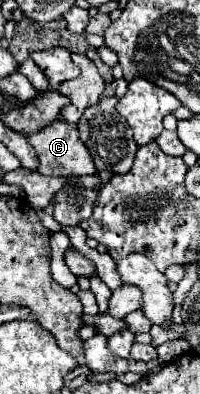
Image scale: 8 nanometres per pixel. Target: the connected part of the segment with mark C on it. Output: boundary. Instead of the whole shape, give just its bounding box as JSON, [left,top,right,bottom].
[27,119,97,175]

